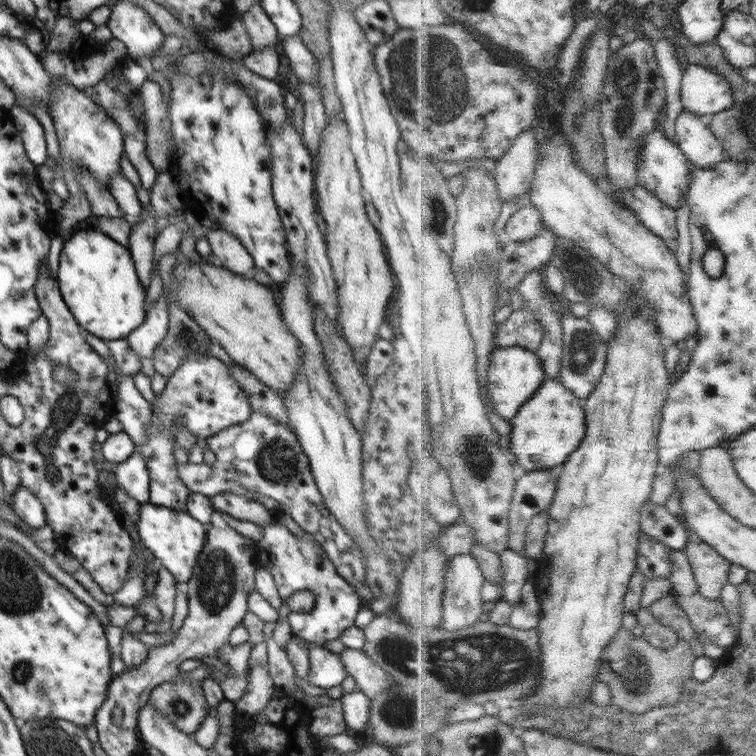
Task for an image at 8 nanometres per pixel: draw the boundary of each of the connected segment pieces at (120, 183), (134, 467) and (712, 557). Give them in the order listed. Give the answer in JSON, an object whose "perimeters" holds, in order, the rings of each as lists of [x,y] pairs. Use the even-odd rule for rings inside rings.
{"perimeters":[[[[119,172],[119,174],[111,178],[109,186],[109,191],[119,204],[125,220],[127,220],[131,226],[133,224],[141,224],[140,214],[142,214],[142,206],[140,205],[138,195],[136,195],[134,185],[124,177],[123,173]]],[[[137,449],[115,470],[118,487],[126,491],[129,497],[135,498],[140,505],[149,502],[150,475],[146,459]]],[[[691,528],[686,552],[689,554],[701,591],[708,598],[720,601],[724,586],[731,580],[733,562],[707,544]]]]}

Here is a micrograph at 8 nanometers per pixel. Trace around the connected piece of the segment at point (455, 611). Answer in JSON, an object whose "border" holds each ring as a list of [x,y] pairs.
{"border":[[[472,552],[456,555],[450,563],[447,574],[447,589],[444,597],[444,626],[448,631],[459,632],[480,621],[484,614],[483,588],[487,578],[480,561]]]}

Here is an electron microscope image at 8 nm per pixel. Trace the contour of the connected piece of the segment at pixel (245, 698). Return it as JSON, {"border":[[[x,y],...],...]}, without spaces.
{"border":[[[256,662],[256,664],[249,664],[248,692],[243,693],[240,700],[237,700],[235,710],[237,713],[247,715],[256,715],[261,713],[273,698],[273,686],[275,685],[273,678],[270,676],[267,669],[267,663]]]}

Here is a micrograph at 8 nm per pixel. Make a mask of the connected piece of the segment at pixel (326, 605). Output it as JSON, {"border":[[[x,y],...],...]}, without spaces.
{"border":[[[279,510],[267,524],[258,524],[264,529],[264,537],[256,542],[258,553],[264,558],[264,568],[270,571],[279,595],[284,600],[294,592],[308,590],[314,594],[314,606],[309,612],[291,612],[288,622],[292,633],[312,644],[336,640],[346,629],[354,626],[356,615],[362,607],[362,598],[355,588],[337,572],[325,550],[313,540],[290,532],[281,522]]]}

